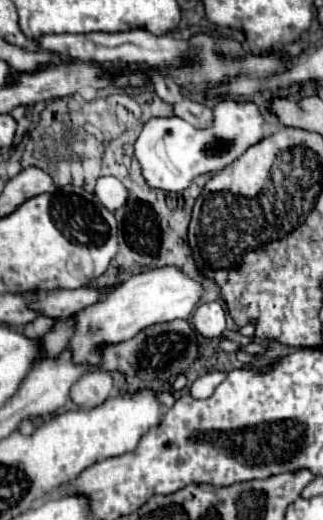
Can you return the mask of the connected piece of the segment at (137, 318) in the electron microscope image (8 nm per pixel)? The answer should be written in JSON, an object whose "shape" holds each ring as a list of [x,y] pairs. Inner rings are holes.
{"shape":[[[163,266],[131,276],[111,296],[105,296],[99,304],[87,308],[87,312],[79,312],[79,316],[75,316],[77,330],[71,338],[71,348],[75,348],[75,360],[95,360],[95,344],[103,344],[103,340],[117,344],[119,340],[129,340],[131,336],[135,336],[135,332],[141,332],[151,324],[175,318],[189,318],[197,308],[201,294],[203,284],[187,276],[177,266]],[[87,328],[95,328],[95,332],[87,332]]]}

